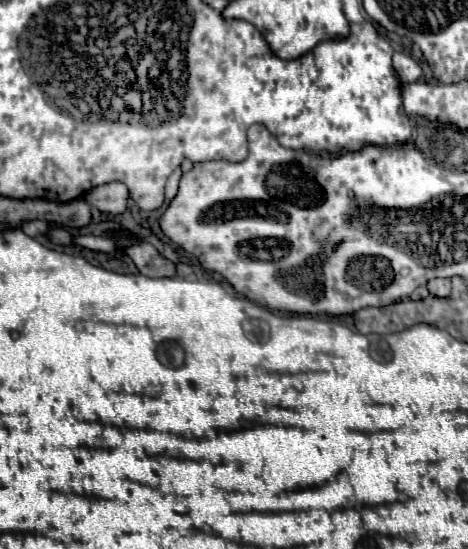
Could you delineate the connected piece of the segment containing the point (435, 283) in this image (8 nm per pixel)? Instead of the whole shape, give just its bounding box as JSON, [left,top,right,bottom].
[428,278,450,296]

